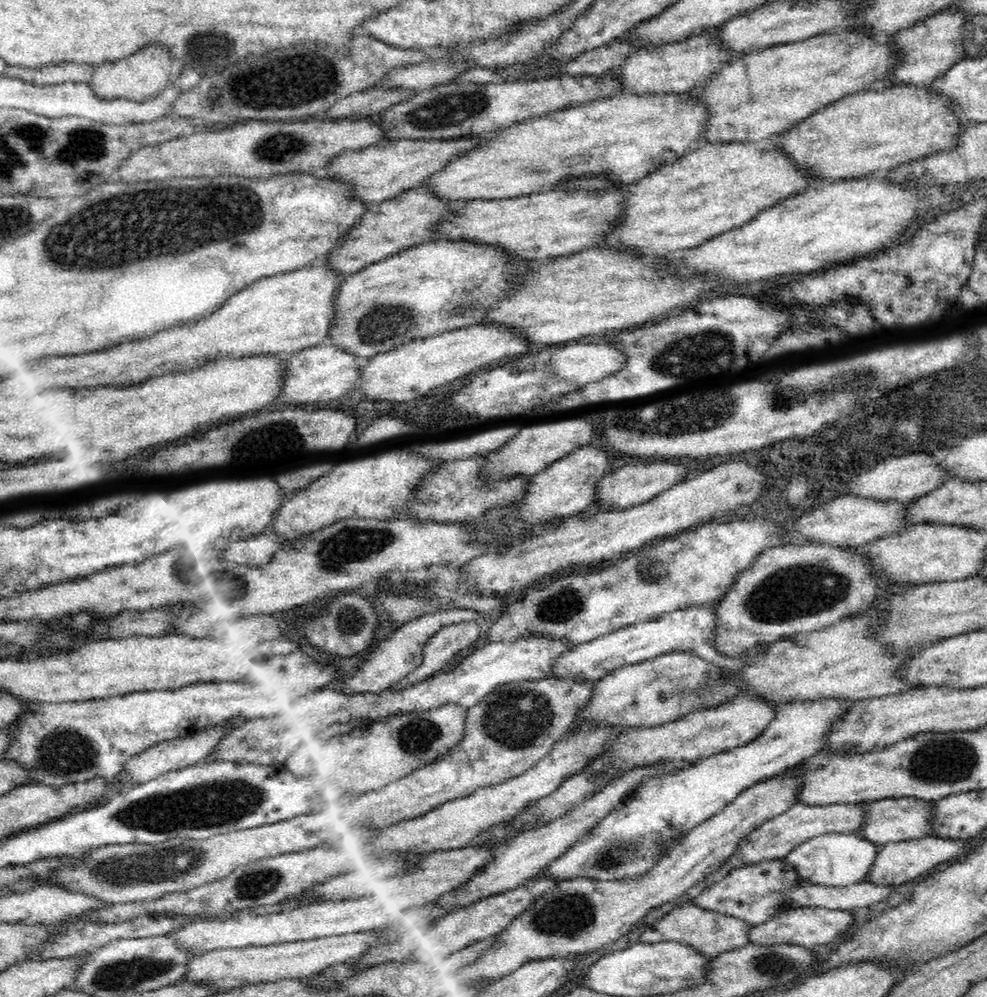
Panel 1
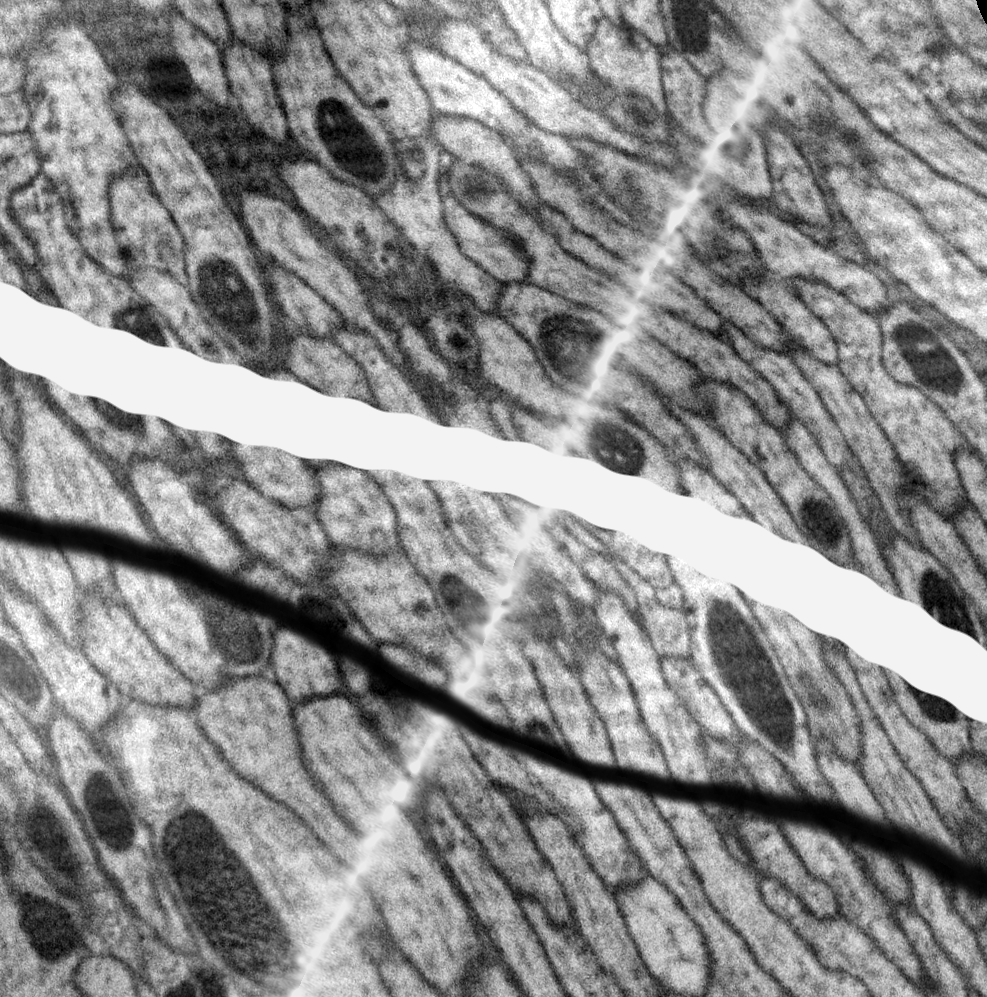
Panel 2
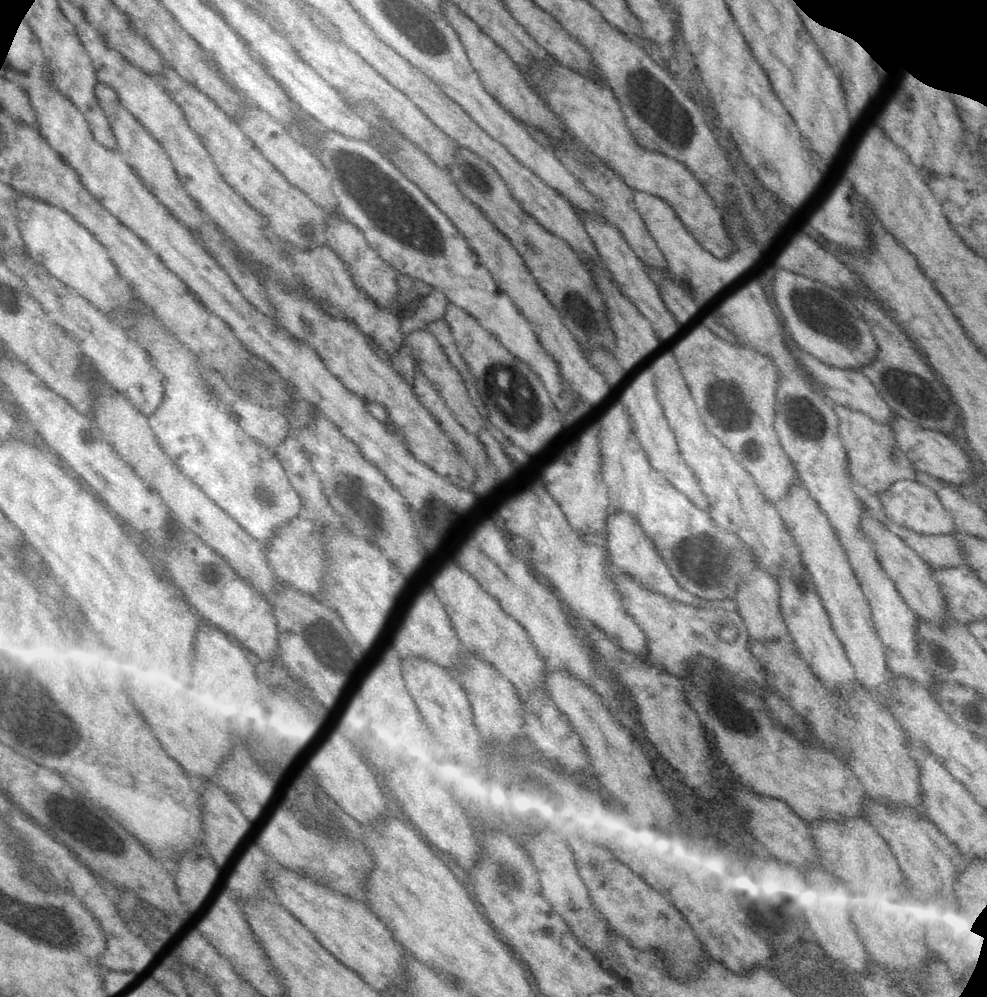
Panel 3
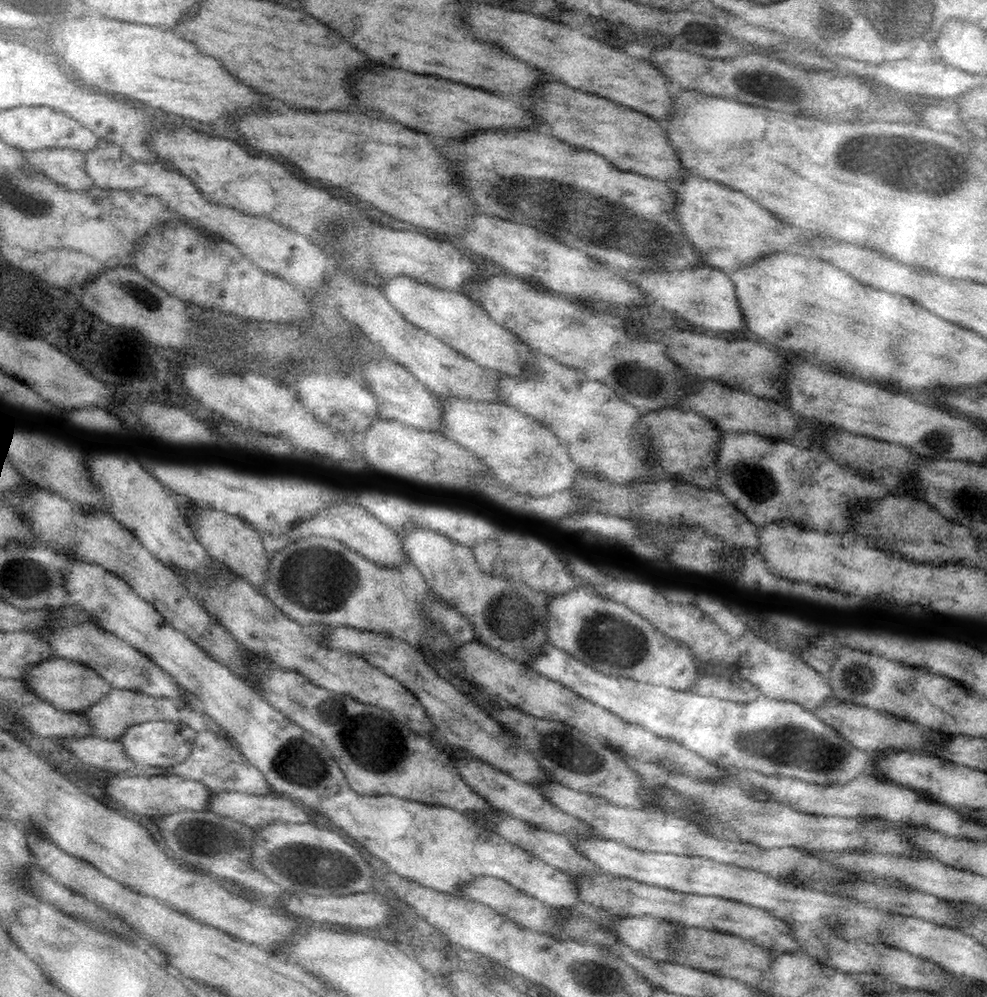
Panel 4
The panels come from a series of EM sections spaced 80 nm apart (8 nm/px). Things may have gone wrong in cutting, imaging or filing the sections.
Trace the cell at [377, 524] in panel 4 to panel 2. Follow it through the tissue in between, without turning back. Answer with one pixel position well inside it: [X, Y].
[497, 251]

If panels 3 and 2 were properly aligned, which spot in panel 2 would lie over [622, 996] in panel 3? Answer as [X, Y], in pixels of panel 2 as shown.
[46, 195]

